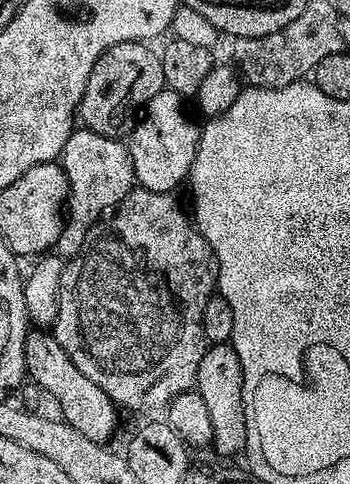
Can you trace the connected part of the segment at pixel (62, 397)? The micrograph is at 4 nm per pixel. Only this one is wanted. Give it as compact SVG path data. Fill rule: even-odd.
M33 328L26 333L23 360L28 381L57 401L57 406L61 409L59 414L64 422L71 424L75 432L83 432L87 440L102 444L110 441L108 438L117 430L118 407L105 395L103 388L95 384L95 380L87 380L87 376L83 376L83 372L79 372L79 368L71 364L67 352L63 352L59 340L55 340L48 329Z

